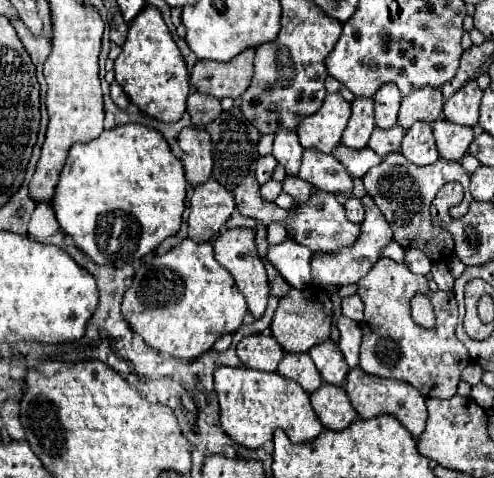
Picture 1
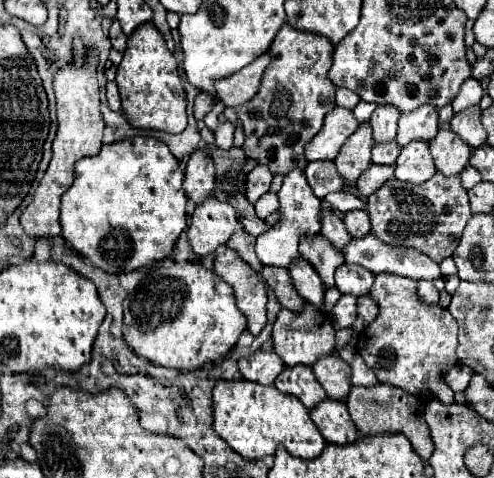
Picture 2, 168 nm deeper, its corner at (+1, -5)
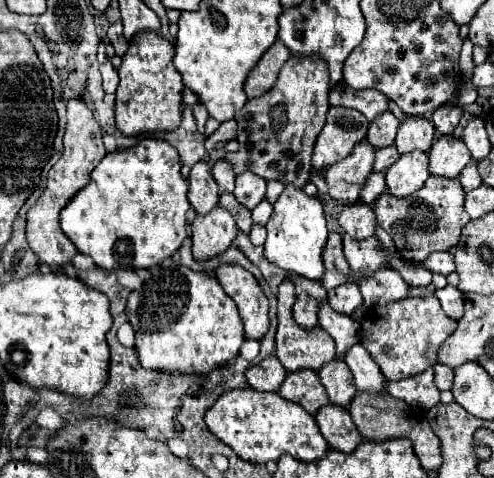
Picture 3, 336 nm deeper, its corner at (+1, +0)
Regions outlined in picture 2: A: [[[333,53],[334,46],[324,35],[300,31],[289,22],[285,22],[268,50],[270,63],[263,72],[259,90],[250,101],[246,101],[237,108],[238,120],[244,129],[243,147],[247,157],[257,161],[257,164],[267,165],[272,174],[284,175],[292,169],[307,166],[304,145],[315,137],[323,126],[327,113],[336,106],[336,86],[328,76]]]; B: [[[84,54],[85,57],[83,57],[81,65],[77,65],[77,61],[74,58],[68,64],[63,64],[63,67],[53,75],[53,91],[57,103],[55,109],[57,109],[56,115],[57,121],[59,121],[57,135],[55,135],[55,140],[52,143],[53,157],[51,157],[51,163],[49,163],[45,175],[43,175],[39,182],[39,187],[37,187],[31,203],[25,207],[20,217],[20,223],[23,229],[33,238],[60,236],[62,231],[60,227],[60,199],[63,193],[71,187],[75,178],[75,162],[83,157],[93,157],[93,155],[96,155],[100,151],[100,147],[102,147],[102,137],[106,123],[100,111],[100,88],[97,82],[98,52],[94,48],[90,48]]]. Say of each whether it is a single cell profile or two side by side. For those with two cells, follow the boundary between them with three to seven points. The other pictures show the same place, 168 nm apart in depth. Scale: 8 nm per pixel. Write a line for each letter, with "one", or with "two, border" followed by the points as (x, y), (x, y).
A: one
B: one

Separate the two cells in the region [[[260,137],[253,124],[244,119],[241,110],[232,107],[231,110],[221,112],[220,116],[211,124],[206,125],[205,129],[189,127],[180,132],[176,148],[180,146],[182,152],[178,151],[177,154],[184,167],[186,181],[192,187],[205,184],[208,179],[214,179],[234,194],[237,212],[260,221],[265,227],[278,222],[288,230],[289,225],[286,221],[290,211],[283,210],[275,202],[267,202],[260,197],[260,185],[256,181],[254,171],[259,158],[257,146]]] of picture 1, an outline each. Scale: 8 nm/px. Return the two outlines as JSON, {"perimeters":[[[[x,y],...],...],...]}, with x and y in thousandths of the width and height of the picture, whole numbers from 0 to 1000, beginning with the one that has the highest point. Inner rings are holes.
{"perimeters":[[[[484,226],[451,232],[445,243],[417,262],[417,276],[427,287],[431,308],[431,356],[427,374],[437,377],[447,389],[464,395],[474,406],[476,437],[492,452],[526,462],[540,475],[553,464],[569,467],[575,479],[585,479],[583,454],[587,441],[565,435],[557,423],[540,423],[526,412],[526,387],[516,372],[518,341],[524,331],[520,305],[528,282],[522,272],[494,249]]],[[[397,266],[374,268],[364,276],[356,295],[356,310],[364,305],[368,318],[358,318],[362,335],[374,356],[379,383],[397,391],[427,374],[431,356],[431,308],[427,287],[417,270]]]]}

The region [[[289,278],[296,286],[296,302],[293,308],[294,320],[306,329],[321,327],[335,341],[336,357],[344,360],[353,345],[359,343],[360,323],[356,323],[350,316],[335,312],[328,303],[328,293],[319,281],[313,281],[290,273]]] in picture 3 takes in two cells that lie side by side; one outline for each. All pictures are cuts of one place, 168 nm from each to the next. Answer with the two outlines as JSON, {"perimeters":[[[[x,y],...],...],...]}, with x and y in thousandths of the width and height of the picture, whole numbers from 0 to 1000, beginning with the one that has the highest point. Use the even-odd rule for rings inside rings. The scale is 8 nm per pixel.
{"perimeters":[[[[587,571],[585,582],[599,598],[599,632],[593,644],[595,669],[619,688],[648,684],[644,649],[652,634],[664,634],[664,613],[646,588],[634,588]]],[[[652,634],[644,649],[648,684],[678,713],[680,747],[696,753],[715,722],[727,718],[729,676],[709,661],[678,653],[666,634]]]]}

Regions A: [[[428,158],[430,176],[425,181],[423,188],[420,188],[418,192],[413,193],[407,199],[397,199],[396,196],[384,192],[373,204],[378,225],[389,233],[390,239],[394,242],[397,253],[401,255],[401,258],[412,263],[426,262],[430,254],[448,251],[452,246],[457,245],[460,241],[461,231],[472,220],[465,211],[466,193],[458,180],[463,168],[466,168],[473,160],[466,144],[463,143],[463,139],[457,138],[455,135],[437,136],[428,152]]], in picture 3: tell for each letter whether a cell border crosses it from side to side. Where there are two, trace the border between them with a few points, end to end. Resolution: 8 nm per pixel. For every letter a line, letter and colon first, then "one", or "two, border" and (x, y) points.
A: two, border (430, 175), (444, 177), (457, 178)

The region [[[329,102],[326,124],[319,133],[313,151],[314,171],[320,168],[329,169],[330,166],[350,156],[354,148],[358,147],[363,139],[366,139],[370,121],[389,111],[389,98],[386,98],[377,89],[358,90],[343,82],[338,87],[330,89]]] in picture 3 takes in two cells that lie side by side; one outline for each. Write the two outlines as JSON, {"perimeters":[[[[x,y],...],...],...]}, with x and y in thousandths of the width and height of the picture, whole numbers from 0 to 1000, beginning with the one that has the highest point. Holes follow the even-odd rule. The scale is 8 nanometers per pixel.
{"perimeters":[[[[694,172],[668,186],[666,213],[668,224],[690,222],[727,230],[747,253],[787,232],[787,205],[763,186],[725,188]]],[[[690,222],[666,224],[660,259],[640,293],[632,345],[636,358],[700,333],[741,291],[747,249],[727,230]]]]}

